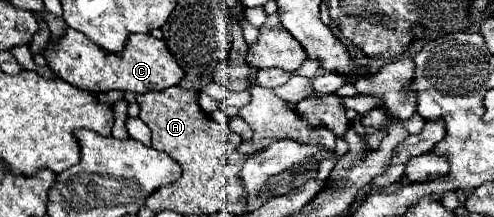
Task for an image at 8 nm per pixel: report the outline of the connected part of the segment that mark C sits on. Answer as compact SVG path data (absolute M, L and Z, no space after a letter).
M68 28L64 38L60 38L56 44L48 44L44 56L48 58L50 68L62 80L66 80L76 88L94 90L94 92L108 92L108 90L122 90L122 92L130 90L134 94L160 92L180 84L180 80L184 78L184 70L168 50L166 42L150 34L132 34L128 46L122 52L114 54L102 50L100 46L90 42L84 34Z

